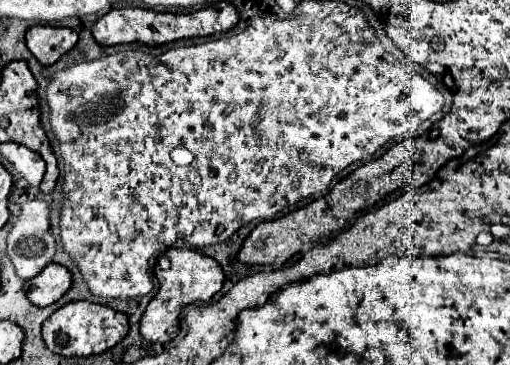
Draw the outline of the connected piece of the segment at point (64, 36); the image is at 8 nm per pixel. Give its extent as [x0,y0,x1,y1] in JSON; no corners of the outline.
[26,25,78,65]

